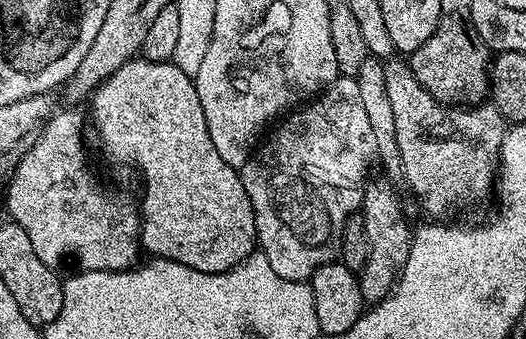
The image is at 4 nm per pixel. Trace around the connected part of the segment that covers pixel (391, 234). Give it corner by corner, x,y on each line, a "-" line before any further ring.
386,178
368,182
363,192
363,228
369,241
369,255
365,257
365,265
358,271
359,288
363,294
364,304
374,305
381,302
395,289
399,273
403,270
403,262
409,257
412,228
407,228
407,219
403,216
403,207
399,204
399,195
386,183

